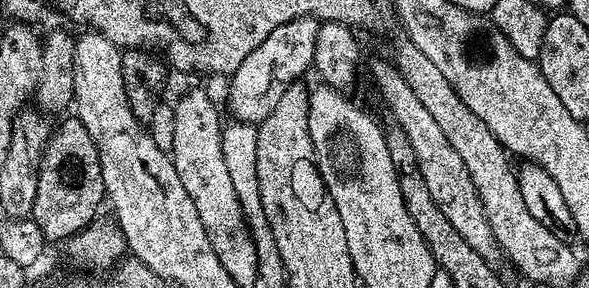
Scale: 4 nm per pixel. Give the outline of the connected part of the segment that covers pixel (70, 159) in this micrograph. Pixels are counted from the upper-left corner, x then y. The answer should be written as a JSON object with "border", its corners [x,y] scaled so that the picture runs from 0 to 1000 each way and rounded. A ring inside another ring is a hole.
{"border":[[[127,403],[88,455],[85,486],[70,531],[70,580],[63,601],[63,677],[53,760],[85,844],[115,833],[143,799],[166,753],[165,726],[180,698],[175,597],[161,486]]]}

